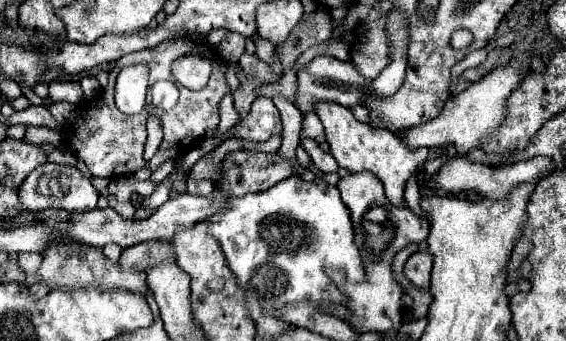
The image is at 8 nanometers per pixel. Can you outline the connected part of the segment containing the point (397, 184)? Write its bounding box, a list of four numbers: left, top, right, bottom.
[313,102,429,206]

